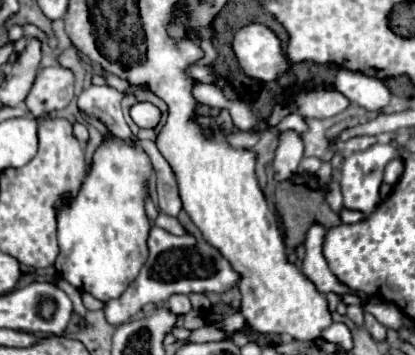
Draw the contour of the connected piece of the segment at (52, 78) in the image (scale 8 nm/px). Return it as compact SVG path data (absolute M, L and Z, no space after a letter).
M62 66L42 68L30 94L26 96L26 108L40 122L54 106L68 106L74 100L74 76Z

